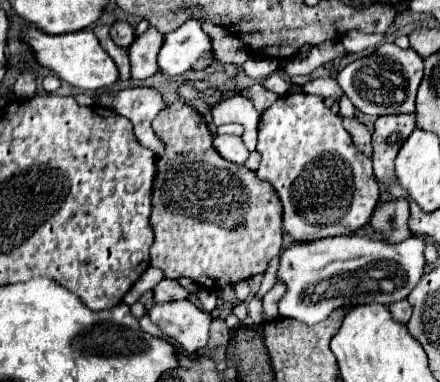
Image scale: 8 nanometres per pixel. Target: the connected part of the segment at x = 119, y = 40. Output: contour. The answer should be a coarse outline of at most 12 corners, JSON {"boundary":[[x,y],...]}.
{"boundary":[[115,21],[109,33],[113,43],[129,47],[133,27],[127,21]]}

